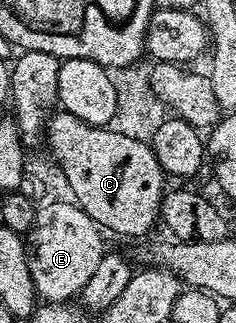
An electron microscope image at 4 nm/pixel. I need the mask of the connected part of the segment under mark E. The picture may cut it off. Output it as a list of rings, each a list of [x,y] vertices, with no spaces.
[[[52,203],[36,210],[28,263],[35,292],[44,302],[68,302],[82,292],[97,271],[101,257],[107,254],[102,235],[102,228],[77,205]]]

